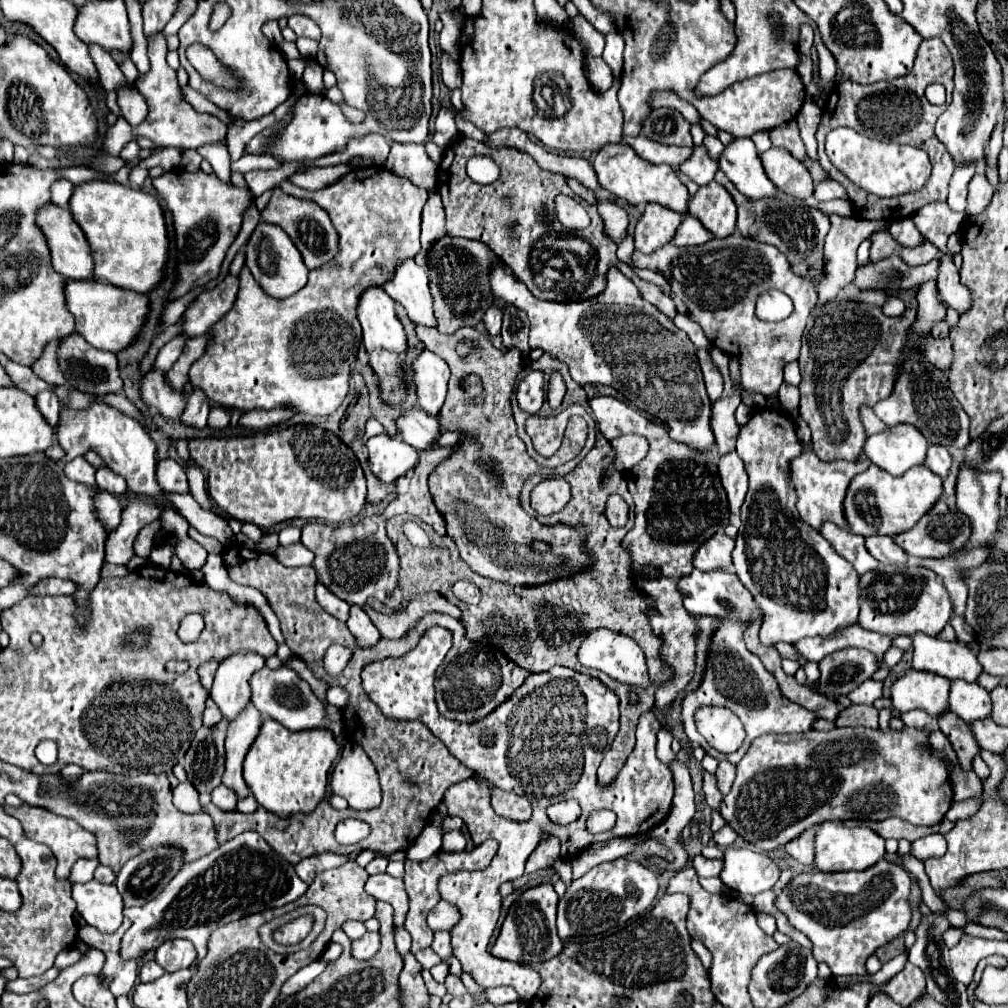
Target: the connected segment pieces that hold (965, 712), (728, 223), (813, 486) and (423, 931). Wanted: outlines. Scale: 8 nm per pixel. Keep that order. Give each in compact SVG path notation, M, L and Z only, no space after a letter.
M951 681L951 711L963 719L965 723L973 723L977 719L985 719L991 715L991 699L989 693L965 681Z
M711 181L699 187L689 203L689 213L695 215L715 237L729 237L735 233L737 207L725 187Z
M805 451L797 459L793 459L791 479L793 479L795 489L797 489L797 497L799 497L797 509L799 509L801 519L817 531L821 529L821 525L825 521L835 523L841 529L843 527L847 529L843 501L845 501L849 481L857 473L863 473L865 469L869 469L869 465L871 465L869 459L865 459L865 461L821 461L813 451Z
M488 839L479 847L475 847L473 851L461 851L461 853L445 853L445 851L439 851L435 853L433 857L429 857L427 861L423 863L415 863L415 861L409 861L405 859L405 891L409 895L409 911L407 911L407 919L405 919L405 929L411 933L411 951L417 953L421 949L427 949L433 941L433 931L429 929L425 917L427 913L439 903L441 895L439 895L439 879L441 875L449 875L449 873L455 873L455 871L471 871L471 869L485 869L493 855L498 850L498 842L494 839Z

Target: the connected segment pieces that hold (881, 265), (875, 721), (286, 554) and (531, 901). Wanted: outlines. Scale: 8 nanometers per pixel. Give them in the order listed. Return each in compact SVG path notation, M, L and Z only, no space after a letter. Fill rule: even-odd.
M887 257L883 261L859 267L853 285L859 289L881 289L887 293L903 291L917 287L929 279L935 279L937 269L939 269L939 259L911 267L901 257Z
M851 705L849 709L841 709L837 717L837 727L879 727L879 711L873 705Z
M295 543L289 547L279 547L275 551L275 557L285 567L303 567L303 565L313 563L313 553L309 549L305 549L305 545L301 545L301 543Z
M543 883L539 887L525 891L511 905L507 919L503 923L503 929L491 949L491 955L513 963L541 963L561 955L563 941L557 935L555 913L557 913L557 893L553 891L551 883Z

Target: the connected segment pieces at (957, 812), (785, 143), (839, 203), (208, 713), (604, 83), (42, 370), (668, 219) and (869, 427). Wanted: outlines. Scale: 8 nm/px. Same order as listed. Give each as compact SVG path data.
M981 797L969 799L969 801L961 801L961 803L953 803L945 817L947 817L949 821L953 821L953 823L959 821L959 819L967 819L967 817L971 817L973 813L977 813L979 805L981 805Z
M789 121L785 125L779 125L777 129L771 129L769 131L769 139L773 143L773 147L783 147L787 149L795 159L803 161L805 159L805 145L803 145L803 139L799 137L799 127L797 127L797 121Z
M833 199L833 201L825 201L825 203L817 203L817 205L825 213L839 213L839 215L845 215L845 217L851 217L855 213L853 203L843 201L843 199Z
M207 699L207 707L205 707L205 711L203 711L203 725L205 725L205 727L213 727L213 725L217 725L221 719L223 719L223 717L221 717L221 711L217 709L217 705L215 705L211 699Z
M587 57L587 79L595 91L607 91L613 85L611 67L601 57Z
M51 341L51 345L45 347L41 361L35 361L31 369L49 385L60 386L66 384L66 379L57 365L57 345L61 345L61 341Z
M649 203L635 227L635 249L653 253L655 249L671 243L681 219L683 217L679 213L657 203Z
M871 407L861 409L861 421L863 421L863 427L865 427L867 437L871 437L871 435L875 435L875 433L883 433L883 431L887 429L887 427L885 427L885 423L877 419L877 415L873 413L873 409L871 409Z

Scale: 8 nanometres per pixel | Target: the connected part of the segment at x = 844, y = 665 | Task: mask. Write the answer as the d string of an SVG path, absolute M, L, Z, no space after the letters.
M839 649L831 655L827 655L821 663L819 663L819 671L821 671L821 683L819 683L819 691L825 693L829 699L835 701L837 695L847 695L853 689L857 689L865 679L871 679L873 673L879 669L877 657L873 657L873 653L869 653L867 649Z

